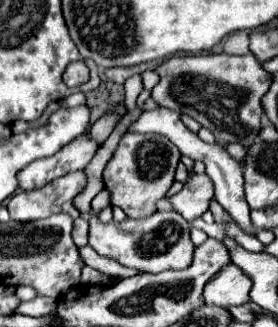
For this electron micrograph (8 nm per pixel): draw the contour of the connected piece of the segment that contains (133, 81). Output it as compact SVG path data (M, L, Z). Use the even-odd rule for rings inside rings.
M139 76L127 78L127 82L125 82L125 102L123 102L127 106L127 110L135 108L135 102L137 102L137 96L141 94L141 90L143 90L143 86L141 86Z

